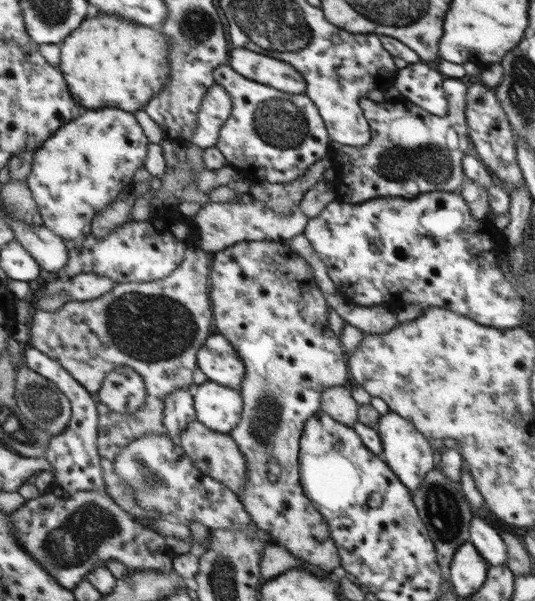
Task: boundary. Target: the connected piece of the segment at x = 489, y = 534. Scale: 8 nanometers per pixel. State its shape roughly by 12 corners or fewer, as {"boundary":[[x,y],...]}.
{"boundary":[[474,516],[469,541],[489,567],[510,561],[501,533]]}

